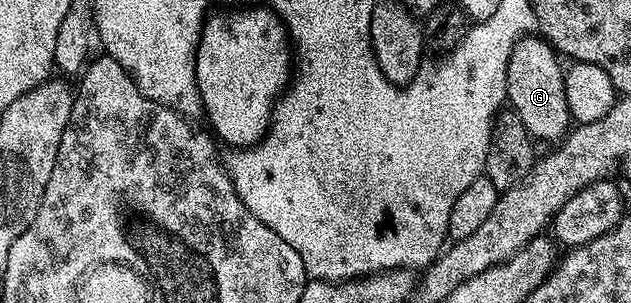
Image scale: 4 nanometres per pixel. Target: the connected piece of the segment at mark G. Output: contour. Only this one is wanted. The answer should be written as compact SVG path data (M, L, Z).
M526 35L511 51L511 59L507 63L505 96L508 108L517 113L519 119L523 119L523 127L527 127L529 136L538 142L560 142L571 128L565 90L565 69L560 60L562 58L557 50L544 37Z

